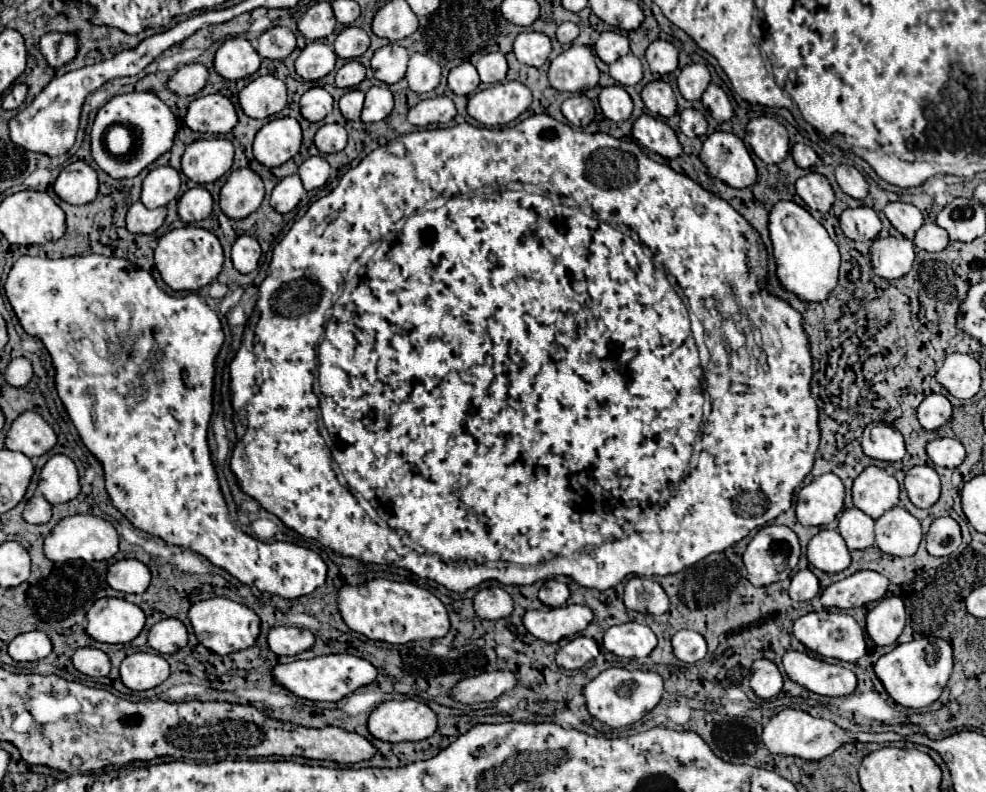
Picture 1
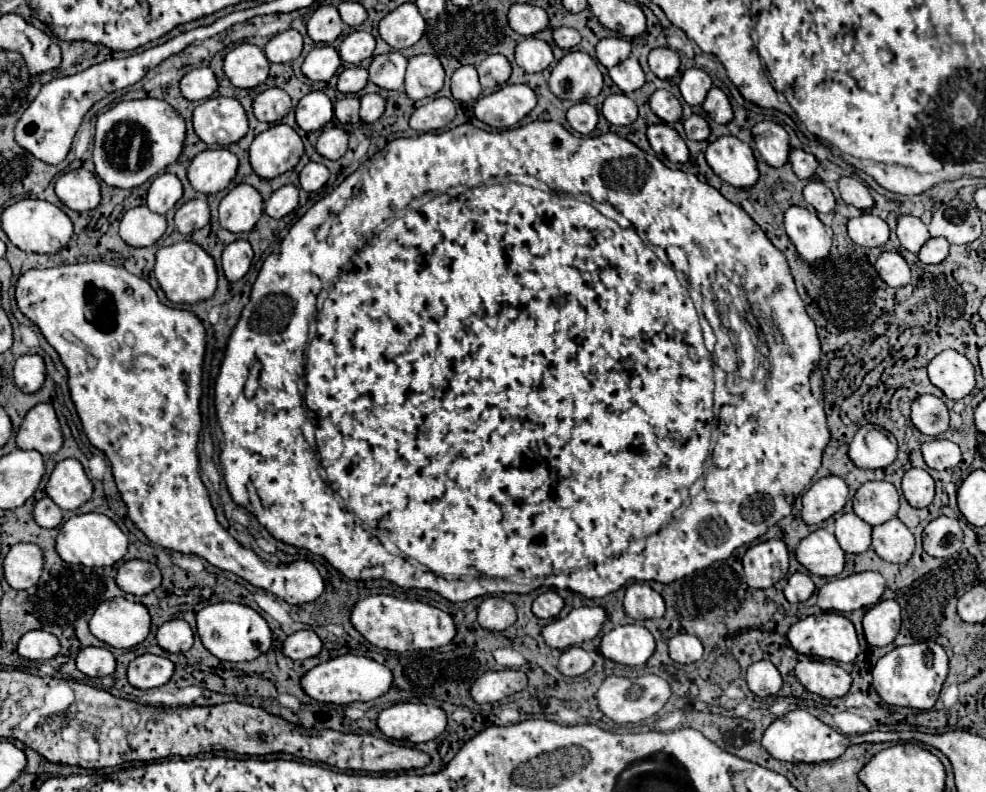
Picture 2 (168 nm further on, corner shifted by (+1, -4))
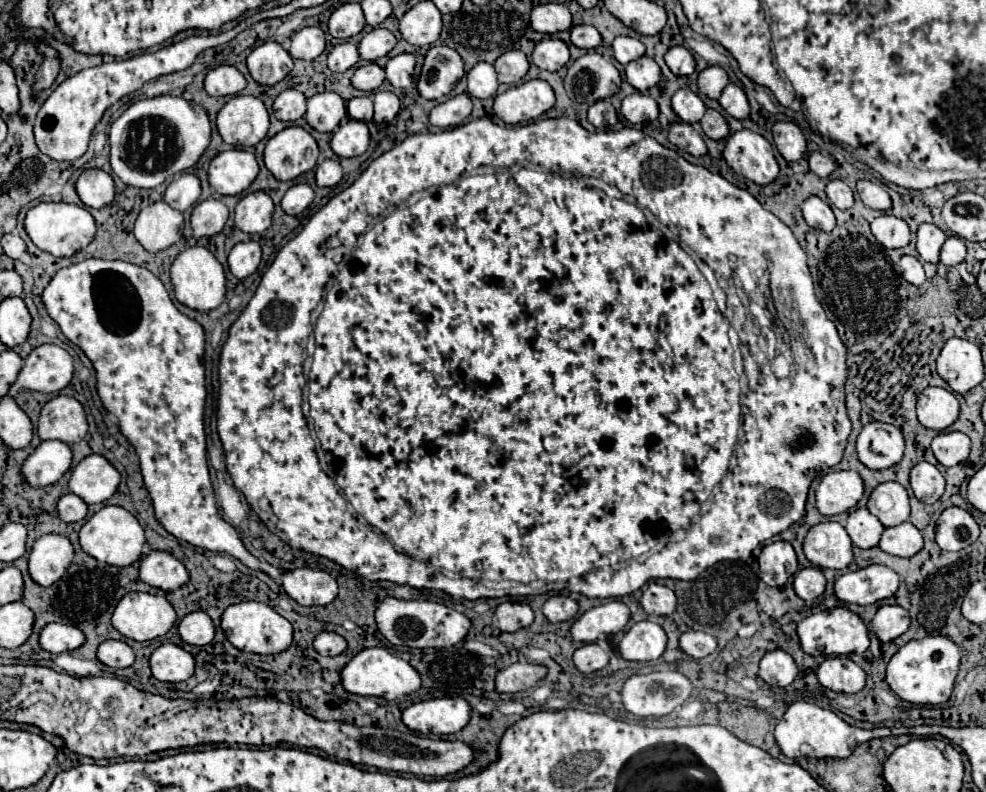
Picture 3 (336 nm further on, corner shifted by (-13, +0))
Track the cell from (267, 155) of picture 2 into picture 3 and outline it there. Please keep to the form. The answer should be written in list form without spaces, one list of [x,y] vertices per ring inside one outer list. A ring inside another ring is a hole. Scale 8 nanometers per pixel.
[[[286,127],[268,139],[264,163],[278,181],[288,181],[316,167],[318,145],[302,127]]]

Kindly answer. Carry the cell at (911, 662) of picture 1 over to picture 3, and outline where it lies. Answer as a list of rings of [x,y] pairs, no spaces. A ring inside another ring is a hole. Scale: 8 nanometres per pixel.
[[[924,637],[918,641],[906,643],[890,659],[886,667],[886,683],[890,689],[908,703],[918,705],[944,705],[954,687],[954,679],[960,667],[960,649],[948,637]]]

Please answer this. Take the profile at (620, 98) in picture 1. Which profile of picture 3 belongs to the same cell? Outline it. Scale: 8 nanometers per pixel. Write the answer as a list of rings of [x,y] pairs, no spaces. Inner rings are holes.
[[[632,93],[622,101],[622,115],[630,123],[648,123],[658,117],[658,105],[650,95]]]

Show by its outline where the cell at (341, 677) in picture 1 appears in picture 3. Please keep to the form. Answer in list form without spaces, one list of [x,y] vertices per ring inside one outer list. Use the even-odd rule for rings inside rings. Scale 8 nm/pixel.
[[[370,647],[370,649],[360,651],[358,655],[354,655],[346,663],[346,667],[340,671],[340,677],[342,677],[342,687],[348,693],[368,695],[368,697],[382,697],[382,699],[388,699],[388,701],[420,689],[418,671],[408,661],[392,655],[384,647]]]

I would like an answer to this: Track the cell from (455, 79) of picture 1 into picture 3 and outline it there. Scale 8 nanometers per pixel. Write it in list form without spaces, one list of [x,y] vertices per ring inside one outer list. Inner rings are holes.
[[[476,63],[468,71],[468,95],[470,97],[478,97],[478,99],[494,97],[496,89],[498,89],[496,71],[490,63]]]

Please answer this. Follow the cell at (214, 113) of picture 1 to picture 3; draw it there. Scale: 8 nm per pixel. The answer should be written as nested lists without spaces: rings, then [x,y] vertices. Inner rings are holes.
[[[234,95],[216,117],[222,139],[230,145],[252,147],[268,133],[268,111],[264,103],[252,95]]]

